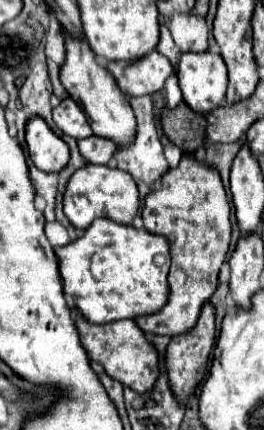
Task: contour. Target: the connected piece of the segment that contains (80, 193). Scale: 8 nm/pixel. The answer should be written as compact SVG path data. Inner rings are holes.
M87 164L83 170L77 170L65 190L63 196L63 212L75 228L89 228L95 218L111 218L117 224L131 224L135 214L139 212L139 190L131 174L125 174L119 168Z

